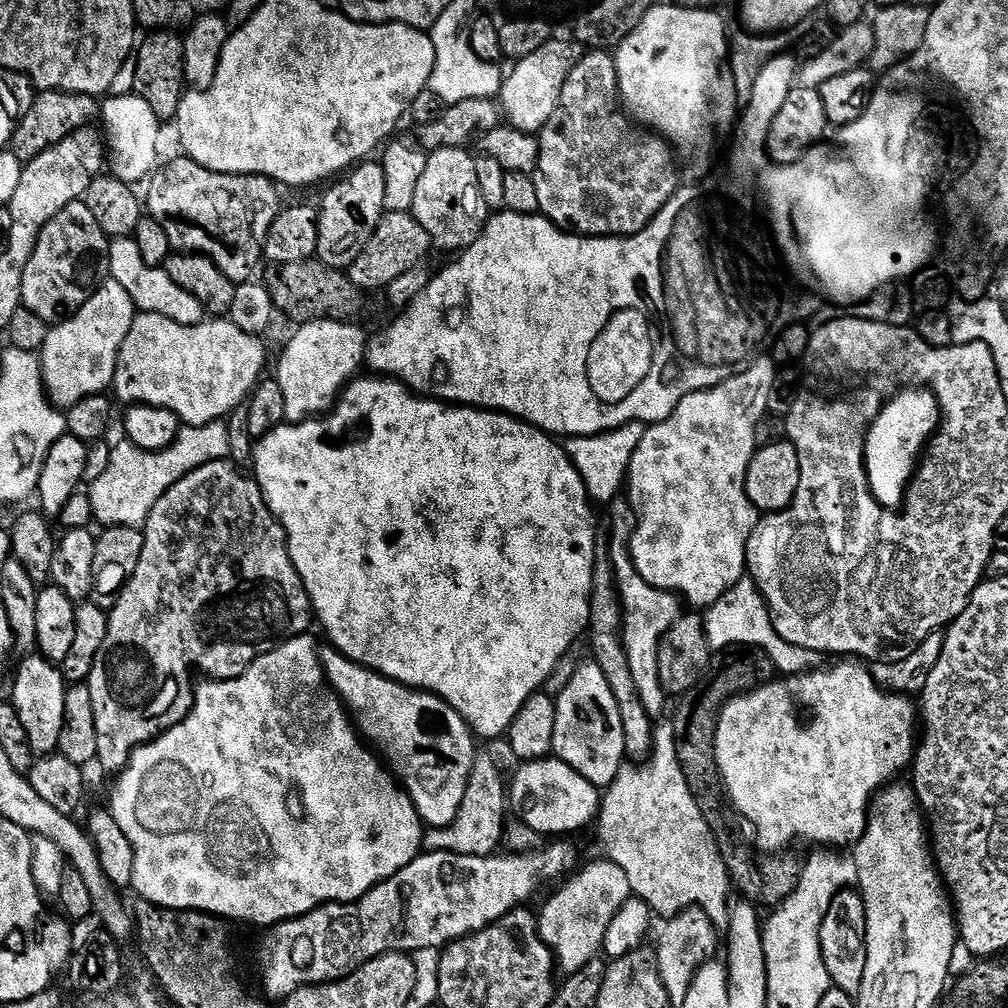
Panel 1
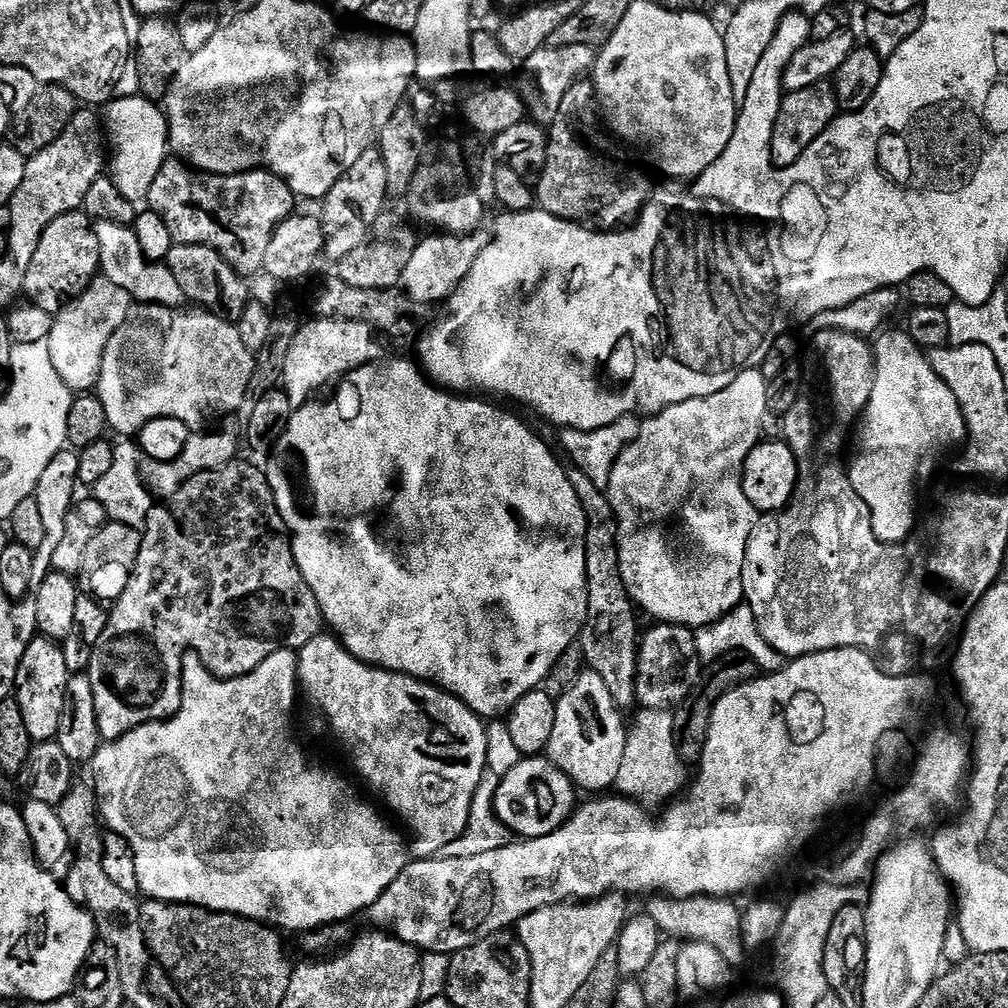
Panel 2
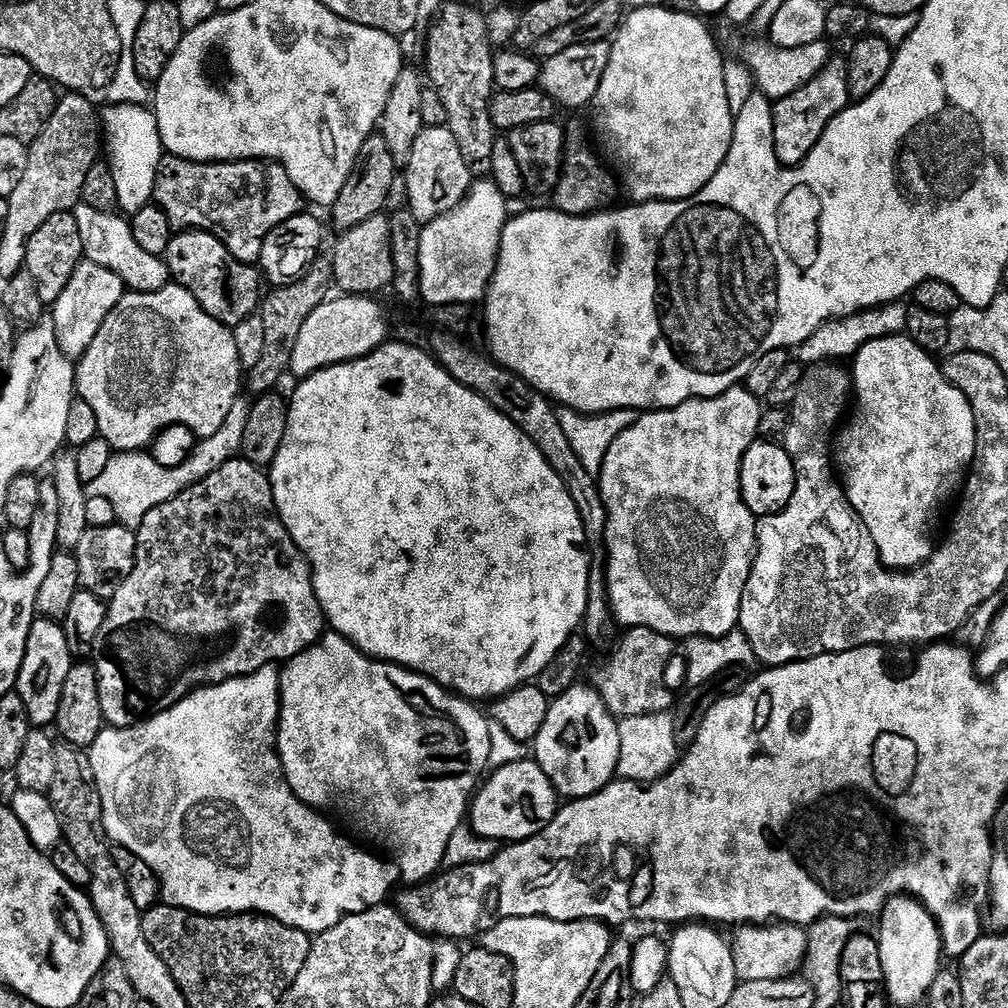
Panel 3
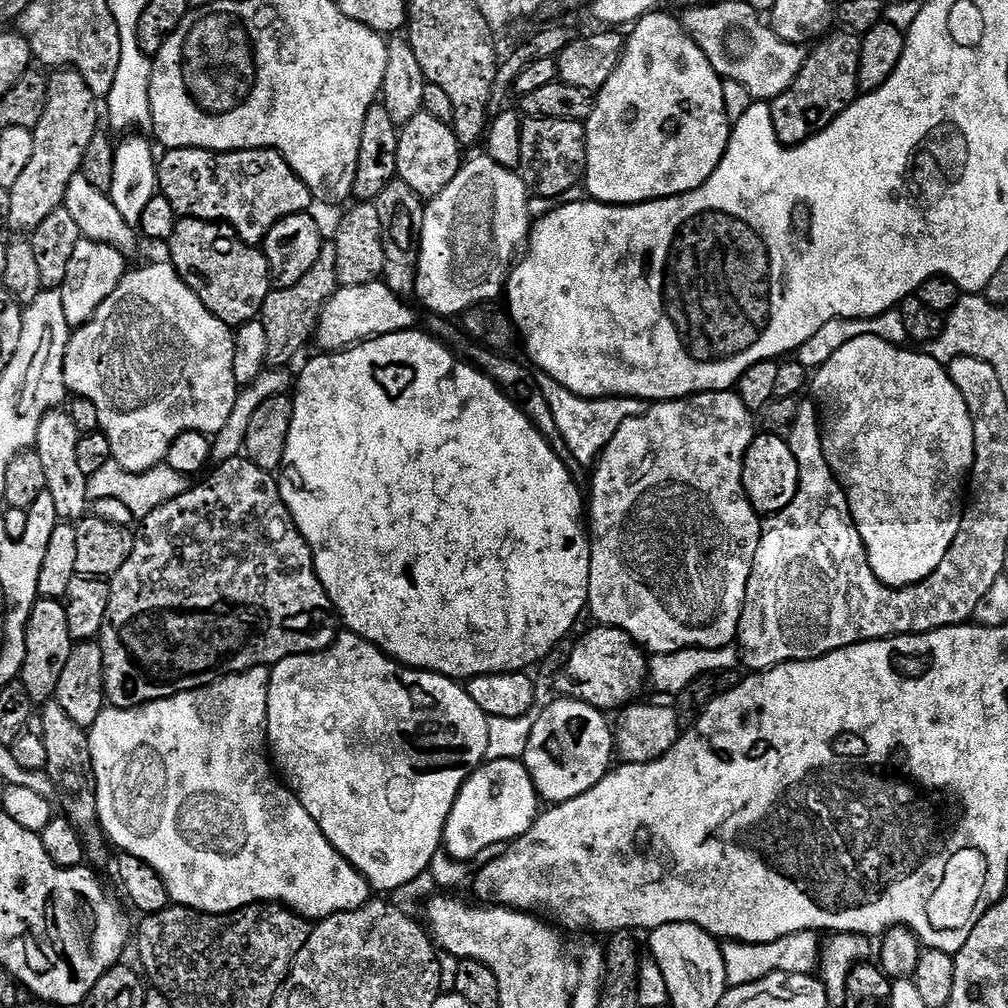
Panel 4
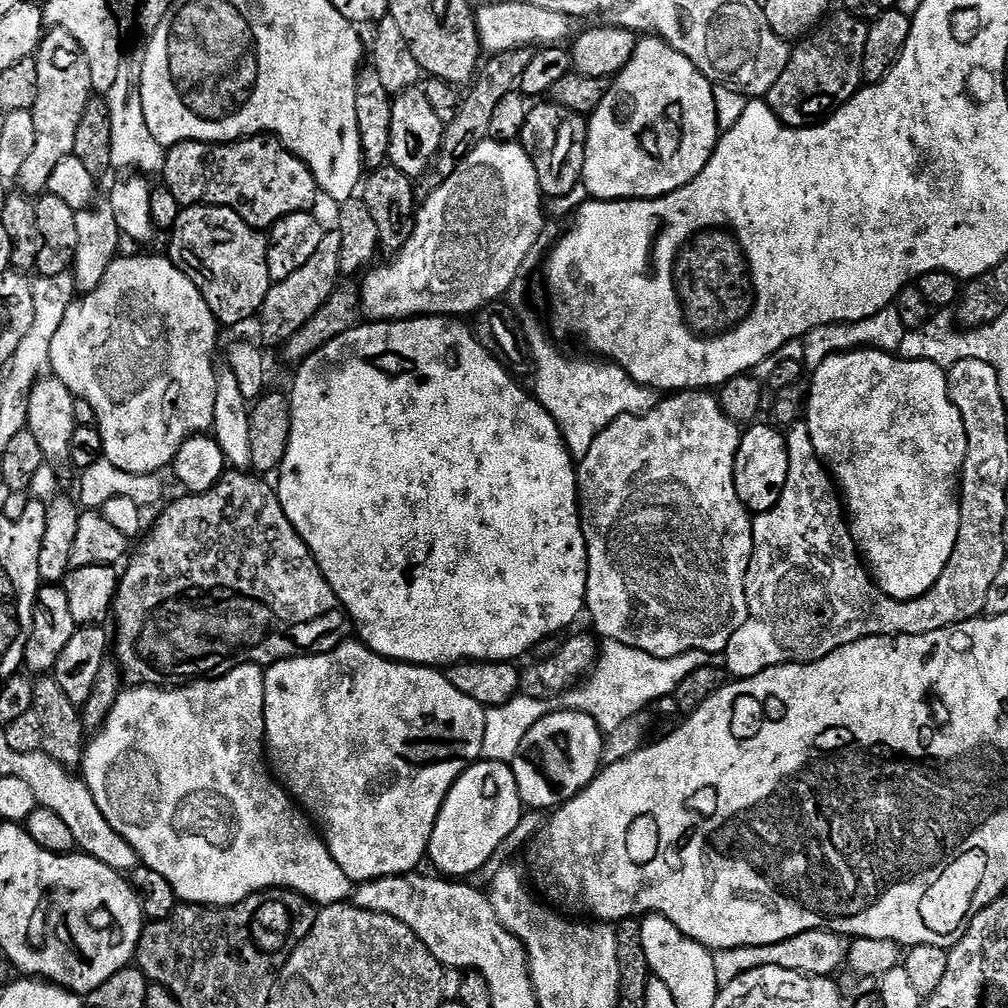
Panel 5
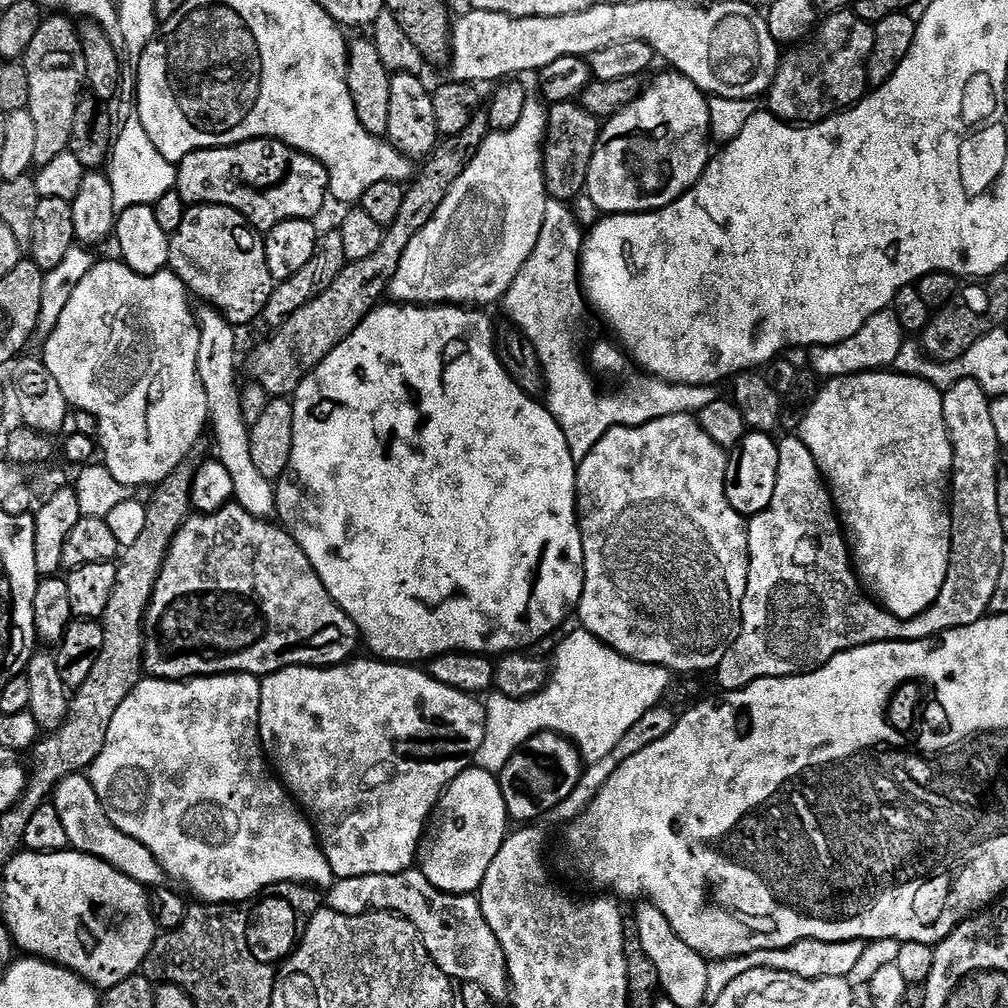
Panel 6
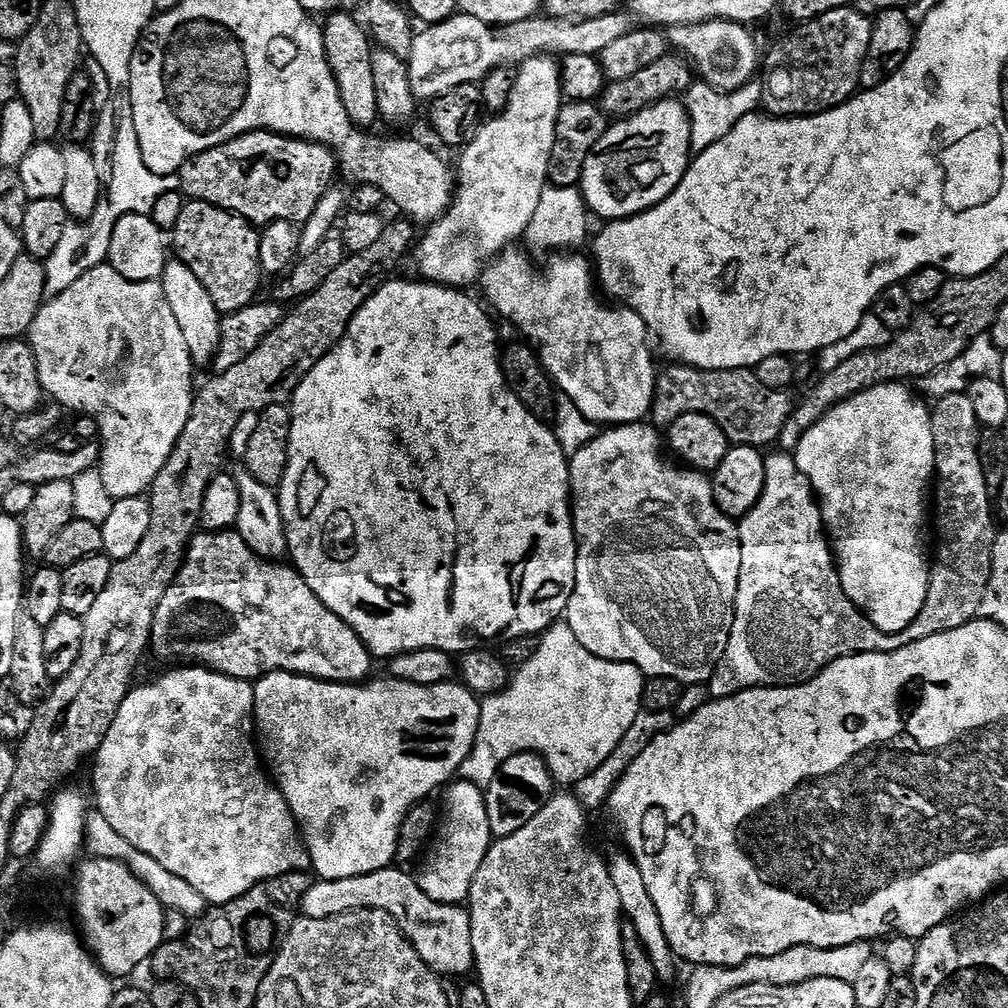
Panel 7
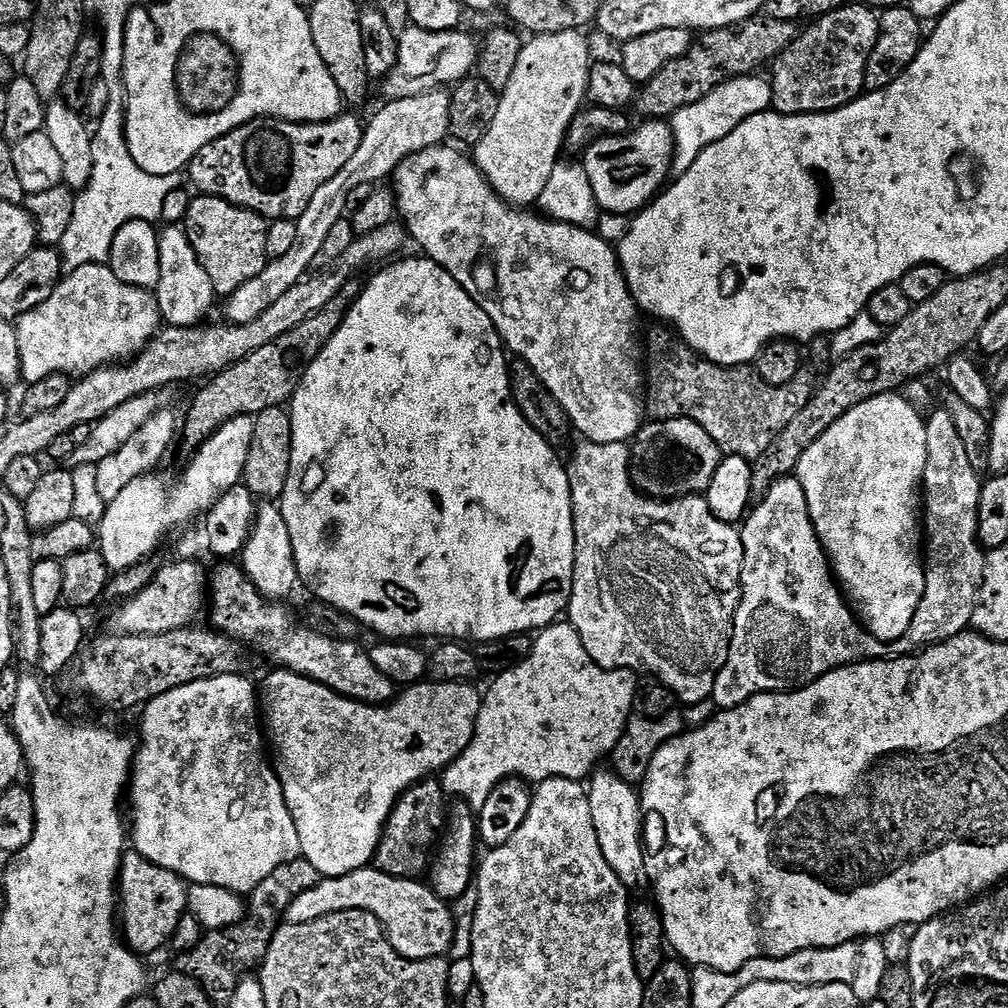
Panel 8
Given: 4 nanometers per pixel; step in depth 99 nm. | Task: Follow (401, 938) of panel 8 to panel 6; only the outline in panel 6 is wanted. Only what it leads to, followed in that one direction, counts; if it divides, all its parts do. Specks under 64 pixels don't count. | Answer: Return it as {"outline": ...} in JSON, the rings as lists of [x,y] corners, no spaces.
{"outline":[[[409,870],[398,874],[370,874],[345,880],[337,879],[332,887],[327,889],[326,904],[338,914],[347,916],[363,916],[371,911],[394,912],[397,916],[403,916],[418,930],[430,958],[434,958],[436,965],[451,976],[453,981],[482,986],[482,990],[490,994],[493,1002],[509,999],[508,963],[502,954],[502,946],[494,938],[494,930],[490,930],[482,914],[482,906],[475,895],[455,896],[449,892],[440,892],[420,871]]]}

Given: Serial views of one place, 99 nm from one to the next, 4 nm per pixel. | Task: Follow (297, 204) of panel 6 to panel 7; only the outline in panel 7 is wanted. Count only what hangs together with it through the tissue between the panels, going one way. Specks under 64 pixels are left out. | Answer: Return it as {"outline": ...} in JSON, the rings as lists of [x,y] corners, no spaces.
{"outline":[[[261,130],[242,134],[188,161],[182,169],[182,191],[185,197],[205,200],[228,212],[238,212],[257,226],[267,226],[276,220],[291,220],[293,224],[303,225],[310,214],[314,214],[314,206],[318,206],[333,187],[336,172],[338,176],[338,156],[327,144]]]}

